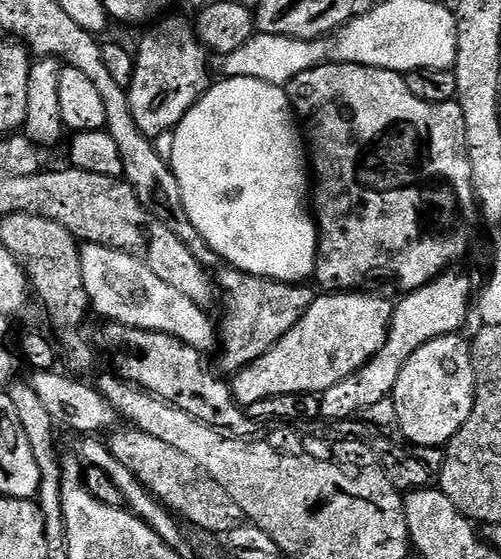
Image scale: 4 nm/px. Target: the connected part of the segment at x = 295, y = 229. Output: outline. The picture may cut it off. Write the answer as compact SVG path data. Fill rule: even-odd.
M224 78L208 87L205 94L186 112L186 116L177 124L174 131L173 156L170 161L172 171L176 174L178 188L182 192L182 204L186 208L186 216L190 216L190 224L198 228L202 240L229 267L243 270L245 274L273 278L276 282L295 282L304 284L316 272L316 223L310 213L310 158L306 153L306 142L302 137L302 126L296 117L288 99L287 89L283 86L266 84L253 78Z

